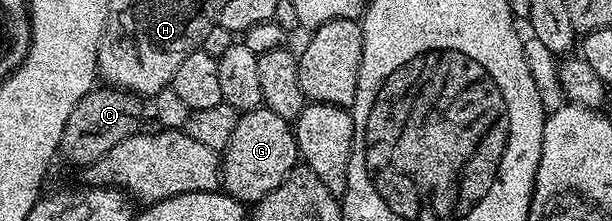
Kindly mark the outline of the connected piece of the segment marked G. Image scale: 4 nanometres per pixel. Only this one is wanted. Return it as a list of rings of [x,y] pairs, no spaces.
[[[263,104],[257,110],[245,110],[240,114],[228,147],[222,151],[223,193],[245,204],[261,202],[285,182],[291,170],[296,169],[299,158],[296,132],[289,119],[278,116],[278,112]]]

